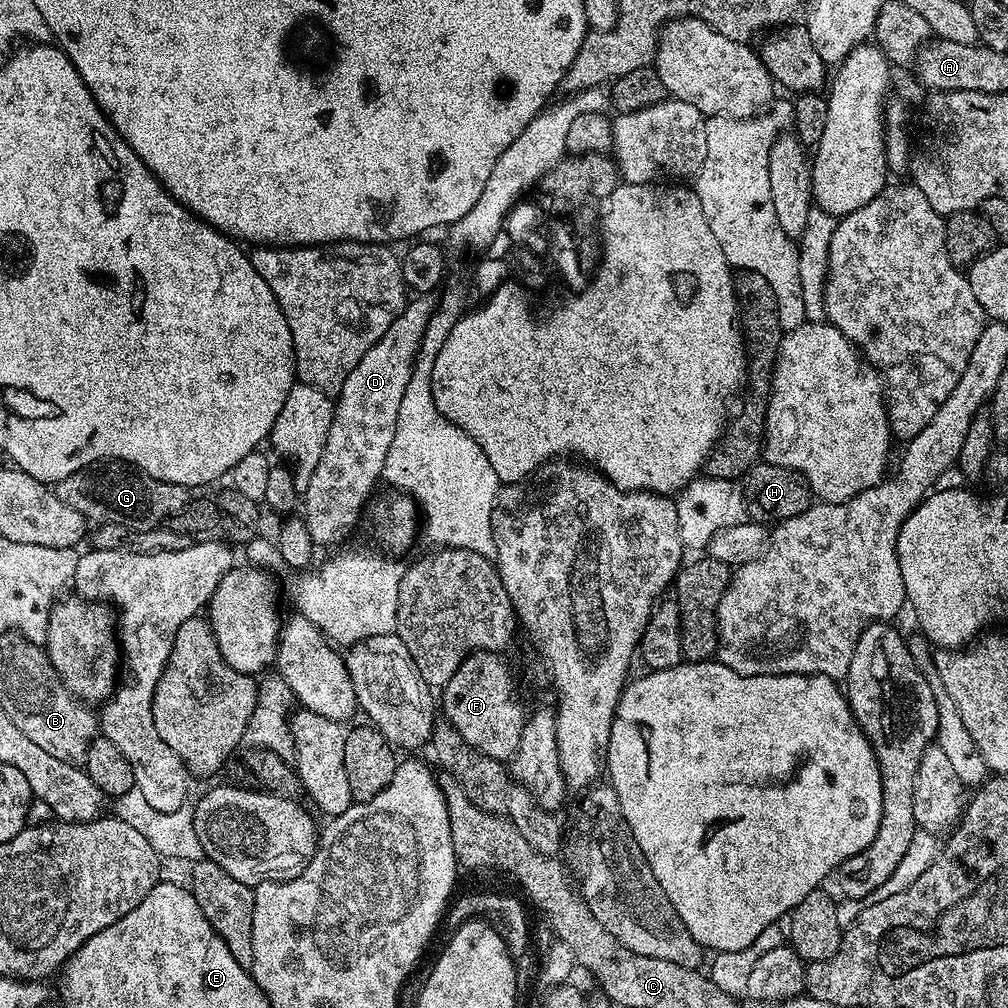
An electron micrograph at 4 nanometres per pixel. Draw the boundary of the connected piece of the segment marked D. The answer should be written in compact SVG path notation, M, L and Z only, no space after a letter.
M420 294L412 298L416 300L409 299L398 318L394 318L394 322L386 330L384 337L374 346L370 346L362 362L358 362L358 366L354 366L354 370L350 370L350 374L346 374L342 382L334 400L332 421L326 434L322 458L318 458L314 474L310 474L302 488L302 519L316 546L338 544L349 534L350 528L360 516L360 510L363 506L365 509L366 503L373 495L372 487L375 486L376 480L378 484L383 477L386 454L394 442L396 433L398 406L402 402L402 394L406 394L406 386L410 384L412 367L416 365L416 356L420 353L420 343L426 334L426 326L432 313L438 308L437 301L431 300L432 298L431 295Z

